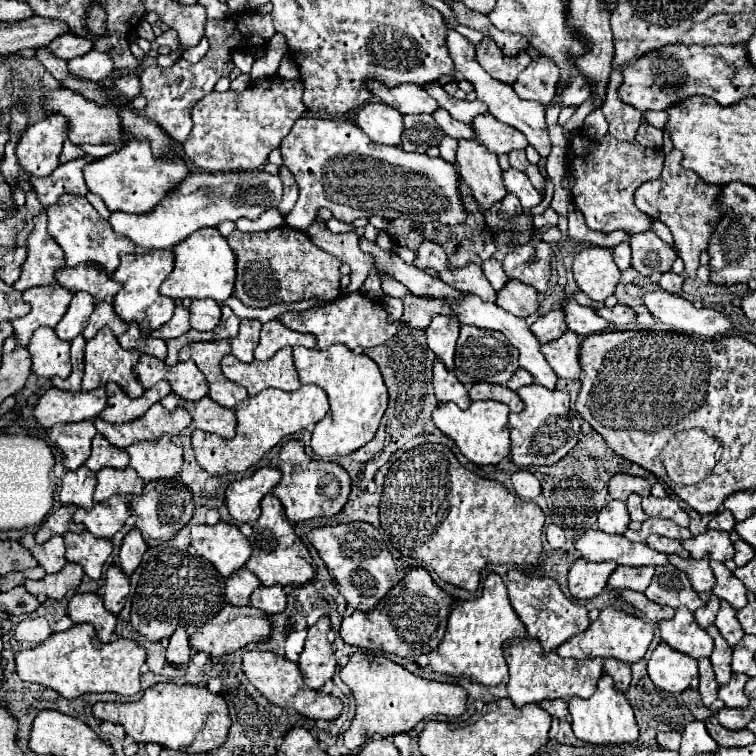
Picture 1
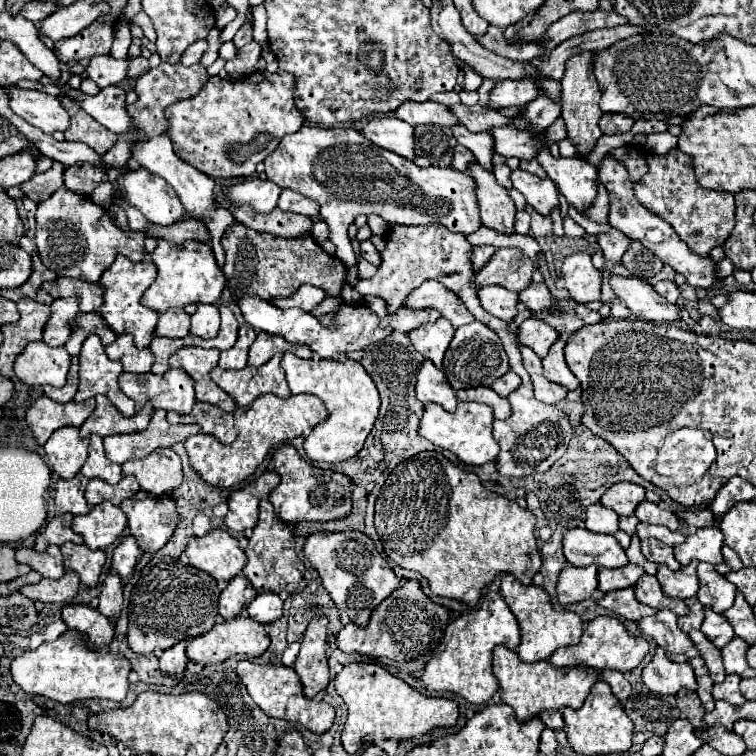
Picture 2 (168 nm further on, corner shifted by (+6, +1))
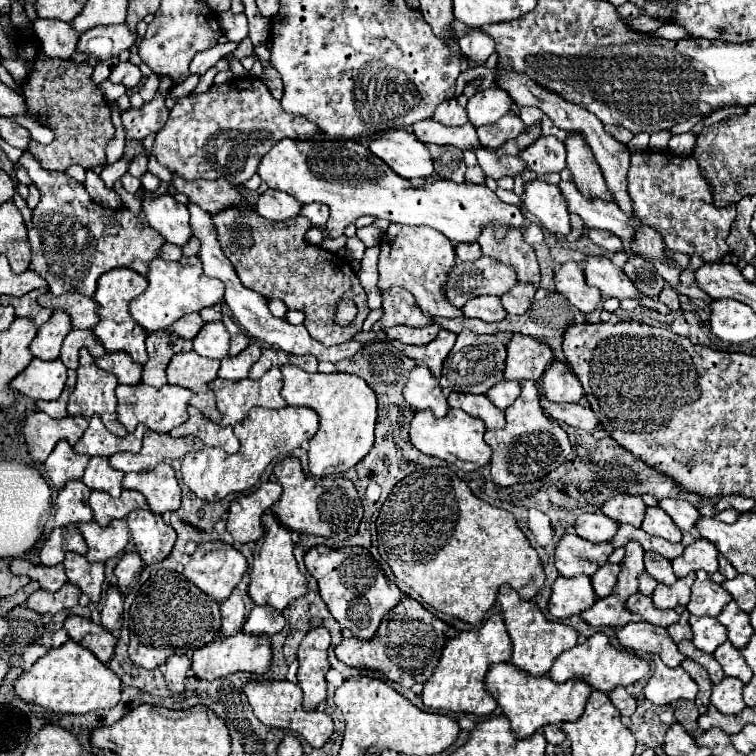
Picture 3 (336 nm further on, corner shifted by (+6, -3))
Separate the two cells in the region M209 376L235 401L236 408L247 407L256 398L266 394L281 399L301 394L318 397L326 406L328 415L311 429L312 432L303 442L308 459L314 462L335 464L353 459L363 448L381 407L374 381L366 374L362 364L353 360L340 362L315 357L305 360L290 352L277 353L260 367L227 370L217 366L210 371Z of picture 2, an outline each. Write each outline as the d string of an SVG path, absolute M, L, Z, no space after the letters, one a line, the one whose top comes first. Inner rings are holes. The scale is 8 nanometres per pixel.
M287 352L283 354L281 366L291 395L315 395L327 409L326 419L311 429L310 435L304 439L303 448L308 459L331 464L353 459L363 448L381 407L378 389L362 364L353 360L340 362L315 357L305 360Z
M277 353L260 367L227 370L217 366L210 371L212 381L235 401L236 408L247 407L262 395L271 394L281 399L291 397L285 371L282 370L283 354Z

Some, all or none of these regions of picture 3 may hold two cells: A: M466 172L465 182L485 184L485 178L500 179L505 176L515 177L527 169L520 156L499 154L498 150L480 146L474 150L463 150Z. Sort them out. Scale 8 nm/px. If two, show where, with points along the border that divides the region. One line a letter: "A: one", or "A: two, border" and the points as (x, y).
A: two, border (473, 150), (476, 160), (486, 176)

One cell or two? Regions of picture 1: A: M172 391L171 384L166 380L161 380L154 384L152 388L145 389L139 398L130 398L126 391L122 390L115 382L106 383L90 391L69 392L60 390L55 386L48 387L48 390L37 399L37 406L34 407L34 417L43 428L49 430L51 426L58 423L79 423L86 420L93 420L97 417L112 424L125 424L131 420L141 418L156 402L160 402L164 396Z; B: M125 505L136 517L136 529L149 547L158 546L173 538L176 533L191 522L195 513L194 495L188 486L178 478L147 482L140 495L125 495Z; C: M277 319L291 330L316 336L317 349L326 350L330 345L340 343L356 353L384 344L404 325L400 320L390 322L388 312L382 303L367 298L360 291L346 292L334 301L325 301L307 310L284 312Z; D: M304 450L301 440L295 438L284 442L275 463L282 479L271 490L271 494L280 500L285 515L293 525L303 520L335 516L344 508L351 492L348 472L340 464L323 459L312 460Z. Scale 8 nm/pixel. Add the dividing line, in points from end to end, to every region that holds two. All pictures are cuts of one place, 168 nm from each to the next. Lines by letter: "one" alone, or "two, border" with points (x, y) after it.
A: two, border (105, 386), (106, 404), (99, 413), (99, 416)
B: one
C: one
D: one

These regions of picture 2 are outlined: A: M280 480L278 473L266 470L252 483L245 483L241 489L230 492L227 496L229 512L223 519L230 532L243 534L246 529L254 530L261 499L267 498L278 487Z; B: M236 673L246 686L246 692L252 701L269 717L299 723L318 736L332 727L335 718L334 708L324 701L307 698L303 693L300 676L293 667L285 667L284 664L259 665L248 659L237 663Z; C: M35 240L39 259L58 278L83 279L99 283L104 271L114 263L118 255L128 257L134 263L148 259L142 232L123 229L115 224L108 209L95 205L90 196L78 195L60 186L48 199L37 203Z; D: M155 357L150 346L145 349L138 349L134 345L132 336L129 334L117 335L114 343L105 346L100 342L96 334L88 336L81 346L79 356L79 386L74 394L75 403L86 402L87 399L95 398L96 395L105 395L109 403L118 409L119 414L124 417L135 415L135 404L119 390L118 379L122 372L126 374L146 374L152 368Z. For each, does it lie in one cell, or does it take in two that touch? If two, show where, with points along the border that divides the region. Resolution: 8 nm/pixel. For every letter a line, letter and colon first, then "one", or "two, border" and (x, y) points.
A: one
B: one
C: one
D: two, border (105, 346), (105, 355), (117, 361), (123, 371)

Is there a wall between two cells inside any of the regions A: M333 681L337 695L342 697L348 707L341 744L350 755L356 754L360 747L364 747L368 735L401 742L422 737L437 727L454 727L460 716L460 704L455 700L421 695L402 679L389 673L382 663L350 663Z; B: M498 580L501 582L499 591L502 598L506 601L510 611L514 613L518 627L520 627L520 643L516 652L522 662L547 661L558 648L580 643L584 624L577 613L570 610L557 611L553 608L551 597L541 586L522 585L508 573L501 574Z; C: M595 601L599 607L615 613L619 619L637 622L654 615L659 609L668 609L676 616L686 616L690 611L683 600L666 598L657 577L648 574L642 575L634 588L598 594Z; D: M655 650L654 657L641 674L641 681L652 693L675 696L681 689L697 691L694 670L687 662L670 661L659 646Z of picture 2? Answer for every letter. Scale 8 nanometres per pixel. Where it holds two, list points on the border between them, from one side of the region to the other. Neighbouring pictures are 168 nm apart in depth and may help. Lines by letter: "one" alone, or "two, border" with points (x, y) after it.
A: one
B: one
C: two, border (633, 588), (635, 598), (655, 611)
D: one

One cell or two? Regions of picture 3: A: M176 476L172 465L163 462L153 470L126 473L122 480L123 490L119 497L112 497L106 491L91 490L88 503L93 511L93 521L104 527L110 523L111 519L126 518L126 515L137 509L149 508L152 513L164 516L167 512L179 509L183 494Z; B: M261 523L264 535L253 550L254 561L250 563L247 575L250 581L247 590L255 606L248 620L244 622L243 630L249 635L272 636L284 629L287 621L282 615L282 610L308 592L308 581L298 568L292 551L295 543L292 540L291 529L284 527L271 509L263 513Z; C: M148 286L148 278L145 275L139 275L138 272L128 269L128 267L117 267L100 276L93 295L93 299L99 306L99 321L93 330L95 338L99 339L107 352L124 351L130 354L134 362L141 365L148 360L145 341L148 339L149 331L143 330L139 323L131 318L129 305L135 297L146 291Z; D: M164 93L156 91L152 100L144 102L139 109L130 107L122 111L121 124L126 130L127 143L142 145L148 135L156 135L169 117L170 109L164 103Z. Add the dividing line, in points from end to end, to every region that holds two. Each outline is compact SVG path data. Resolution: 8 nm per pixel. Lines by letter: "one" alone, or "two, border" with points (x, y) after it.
A: two, border (123, 489), (137, 490), (149, 507)
B: two, border (255, 605), (270, 605), (281, 612)
C: one
D: one

